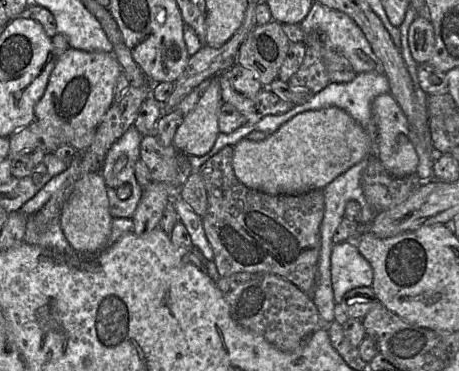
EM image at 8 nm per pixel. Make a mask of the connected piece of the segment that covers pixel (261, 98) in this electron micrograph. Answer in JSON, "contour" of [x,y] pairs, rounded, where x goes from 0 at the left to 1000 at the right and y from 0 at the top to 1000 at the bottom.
{"contour":[[[495,194],[477,199],[473,210],[486,278],[508,283],[532,313],[536,334],[556,334],[582,310],[619,307],[645,286],[614,270],[582,235],[551,261],[536,261],[510,240]]]}

